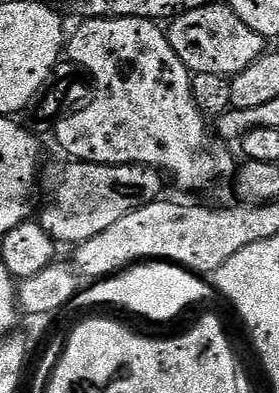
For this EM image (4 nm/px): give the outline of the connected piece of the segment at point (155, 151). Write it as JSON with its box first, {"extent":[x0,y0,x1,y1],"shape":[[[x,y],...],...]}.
{"extent":[53,18,236,192],"shape":[[[104,18],[82,20],[75,32],[68,36],[68,56],[73,63],[90,73],[94,86],[92,102],[68,118],[53,125],[58,144],[69,159],[84,164],[143,164],[156,168],[174,179],[178,188],[194,192],[206,188],[217,176],[229,177],[236,163],[226,152],[213,156],[206,150],[207,117],[196,106],[190,85],[192,73],[172,50],[170,37],[157,23],[144,18]]]}

